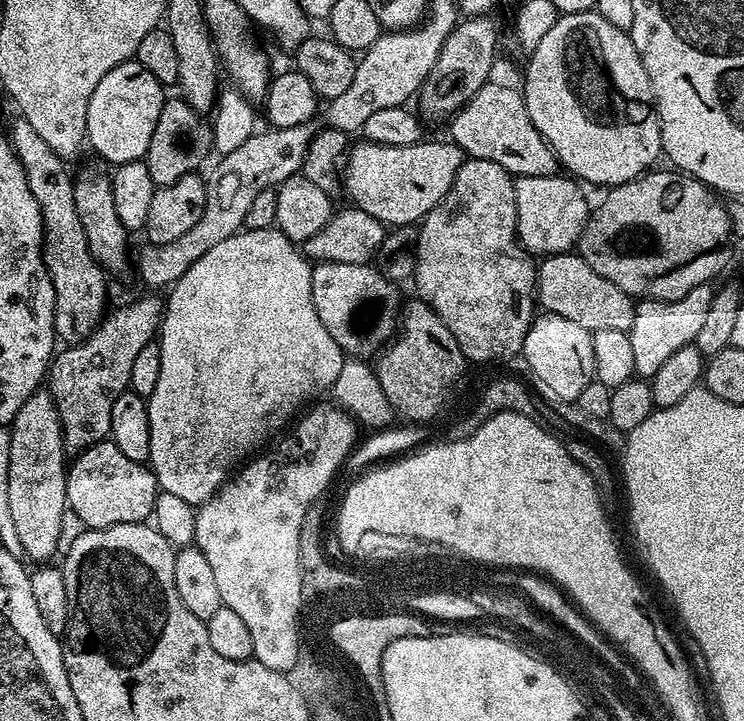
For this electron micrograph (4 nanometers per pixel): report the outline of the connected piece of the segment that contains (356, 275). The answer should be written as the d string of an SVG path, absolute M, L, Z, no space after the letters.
M317 263L312 270L314 310L318 310L318 318L322 318L322 326L326 326L326 330L330 330L330 338L334 338L334 342L338 342L342 351L352 358L375 357L393 339L398 328L398 309L402 304L396 288L397 285L393 281L387 280L380 273L379 267L373 266L371 263Z

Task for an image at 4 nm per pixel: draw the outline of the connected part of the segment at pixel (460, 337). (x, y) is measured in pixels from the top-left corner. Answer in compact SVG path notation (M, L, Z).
M465 159L463 166L460 167L454 178L454 186L450 186L446 198L442 198L442 202L438 202L438 206L434 206L434 210L430 210L427 216L419 221L416 233L416 274L414 277L414 285L416 284L417 290L420 291L417 292L419 299L430 305L438 314L438 318L442 318L442 322L446 322L446 330L450 330L450 334L454 334L465 361L477 360L478 363L484 364L487 360L504 360L507 356L514 355L515 352L517 355L523 349L524 339L532 328L534 319L532 304L534 308L537 271L538 268L533 257L524 251L524 247L516 235L516 185L514 177L505 168L498 166L498 162Z

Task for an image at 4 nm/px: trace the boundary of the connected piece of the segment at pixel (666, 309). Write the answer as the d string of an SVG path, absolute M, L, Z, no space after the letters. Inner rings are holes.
M711 283L694 286L690 294L680 300L645 300L641 299L636 306L636 317L627 334L634 349L634 370L640 378L651 378L658 374L659 368L668 361L682 346L695 342L698 329L706 319L710 310L710 302L714 295Z

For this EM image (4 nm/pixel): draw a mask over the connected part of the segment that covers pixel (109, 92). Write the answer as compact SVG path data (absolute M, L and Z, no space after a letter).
M135 58L114 66L114 70L110 70L110 74L106 74L102 82L98 82L98 90L94 90L88 103L86 140L90 148L93 148L109 166L143 160L144 155L148 153L154 126L158 126L158 114L162 114L162 106L166 99L164 92L166 92L165 85L160 84L158 78L154 78L154 74L150 74L150 70L146 70L146 66L142 66Z

